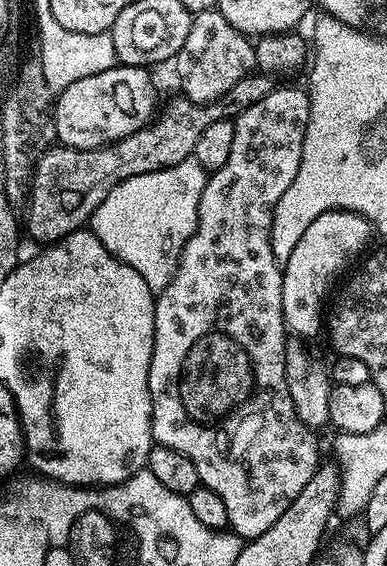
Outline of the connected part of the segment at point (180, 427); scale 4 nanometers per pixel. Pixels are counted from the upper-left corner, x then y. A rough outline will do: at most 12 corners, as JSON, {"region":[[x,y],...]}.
{"region":[[311,97],[234,117],[155,297],[151,434],[257,538],[319,468],[271,218]]}

